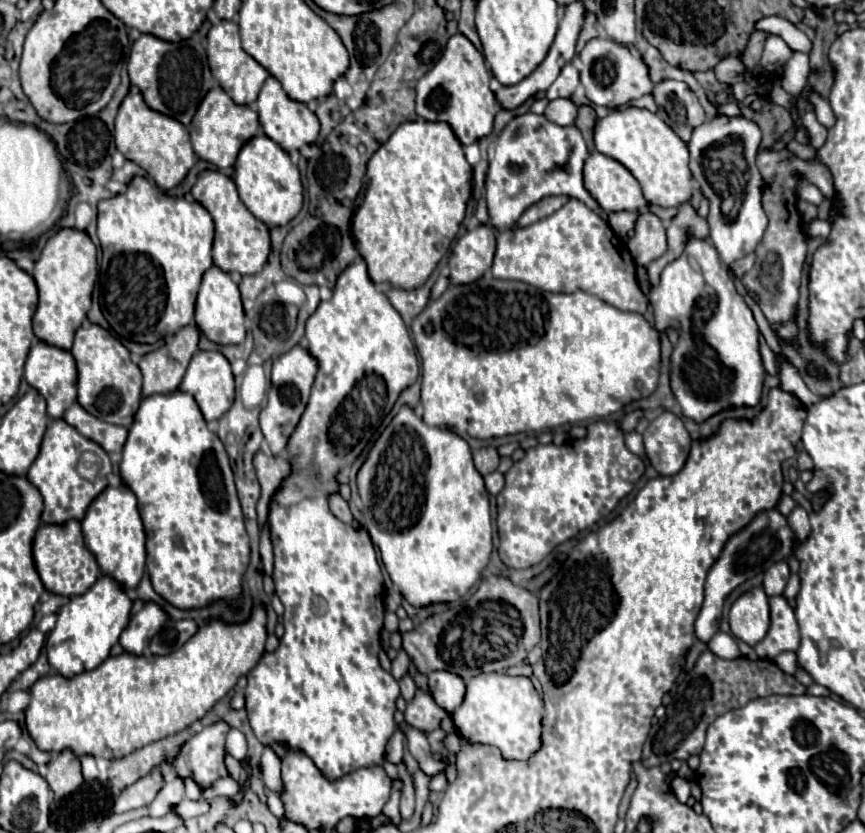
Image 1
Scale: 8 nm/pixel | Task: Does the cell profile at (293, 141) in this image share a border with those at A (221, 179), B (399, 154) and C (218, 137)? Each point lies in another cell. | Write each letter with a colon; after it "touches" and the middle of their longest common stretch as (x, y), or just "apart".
A: apart
B: apart
C: touches (258, 118)

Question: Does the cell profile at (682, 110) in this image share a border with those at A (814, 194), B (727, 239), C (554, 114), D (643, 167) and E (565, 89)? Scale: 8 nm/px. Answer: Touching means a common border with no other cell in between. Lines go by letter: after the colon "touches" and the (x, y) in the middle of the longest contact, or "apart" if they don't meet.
A: apart
B: touches (695, 127)
C: apart
D: touches (671, 128)
E: apart

